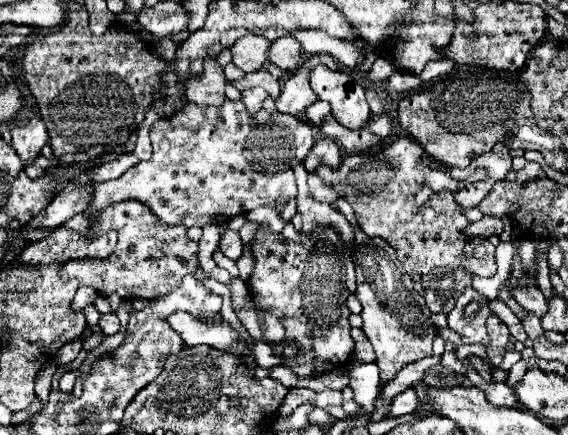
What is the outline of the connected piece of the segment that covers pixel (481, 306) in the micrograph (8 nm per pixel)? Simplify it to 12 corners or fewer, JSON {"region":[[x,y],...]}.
{"region":[[467,288],[449,312],[465,344],[489,344],[489,300]]}

